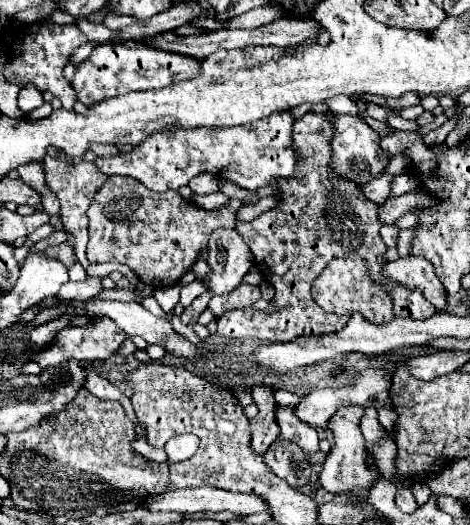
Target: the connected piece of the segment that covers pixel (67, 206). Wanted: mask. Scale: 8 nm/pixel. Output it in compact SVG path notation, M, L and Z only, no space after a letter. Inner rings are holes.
M54 156L44 158L44 176L46 176L46 186L58 196L60 208L64 214L64 226L74 234L76 238L76 256L80 264L86 268L86 242L88 242L88 216L86 210L98 192L98 188L106 182L106 176L96 170L92 162L80 162L80 164L68 164L66 160L58 160Z

